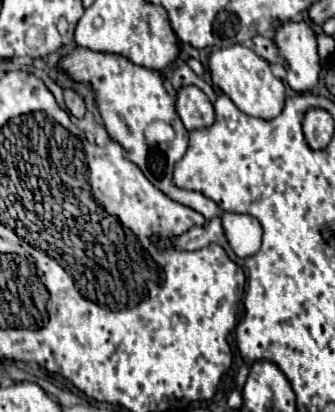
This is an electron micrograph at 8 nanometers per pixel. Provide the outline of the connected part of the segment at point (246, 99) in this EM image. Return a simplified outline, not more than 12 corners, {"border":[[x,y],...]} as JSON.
{"border":[[243,44],[213,50],[213,84],[247,116],[285,108],[283,82]]}

